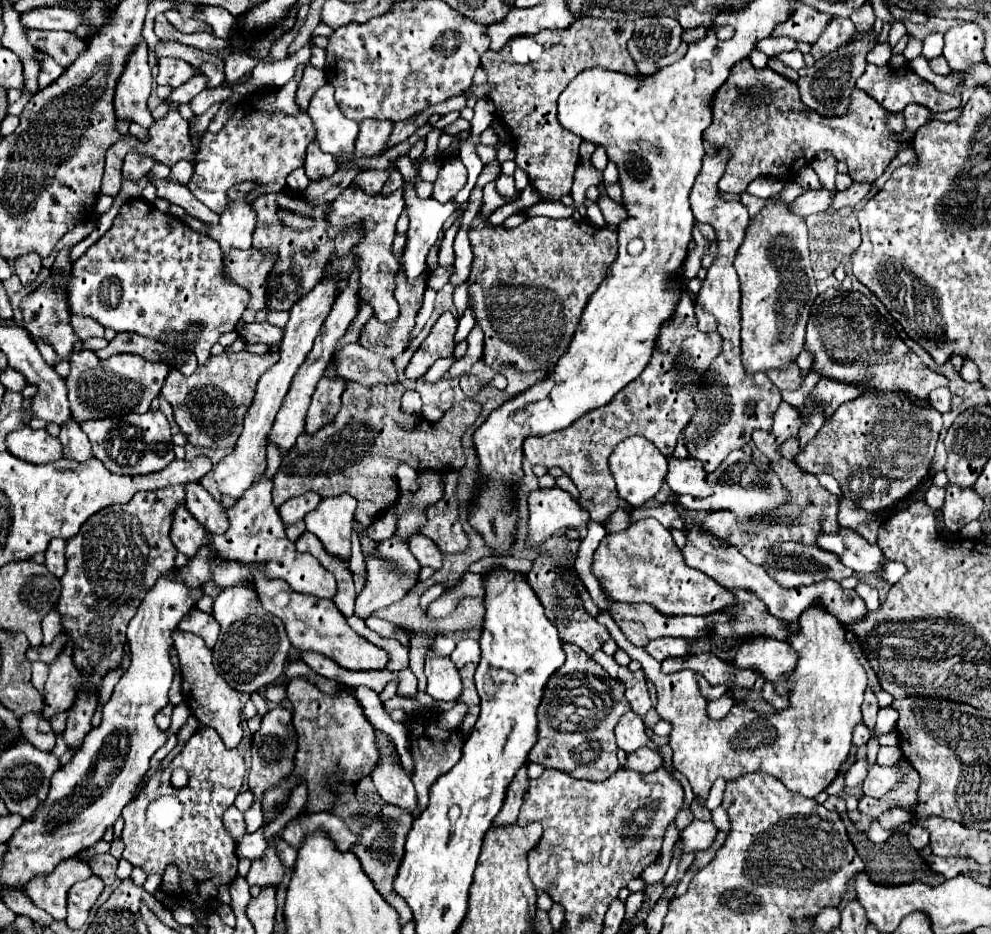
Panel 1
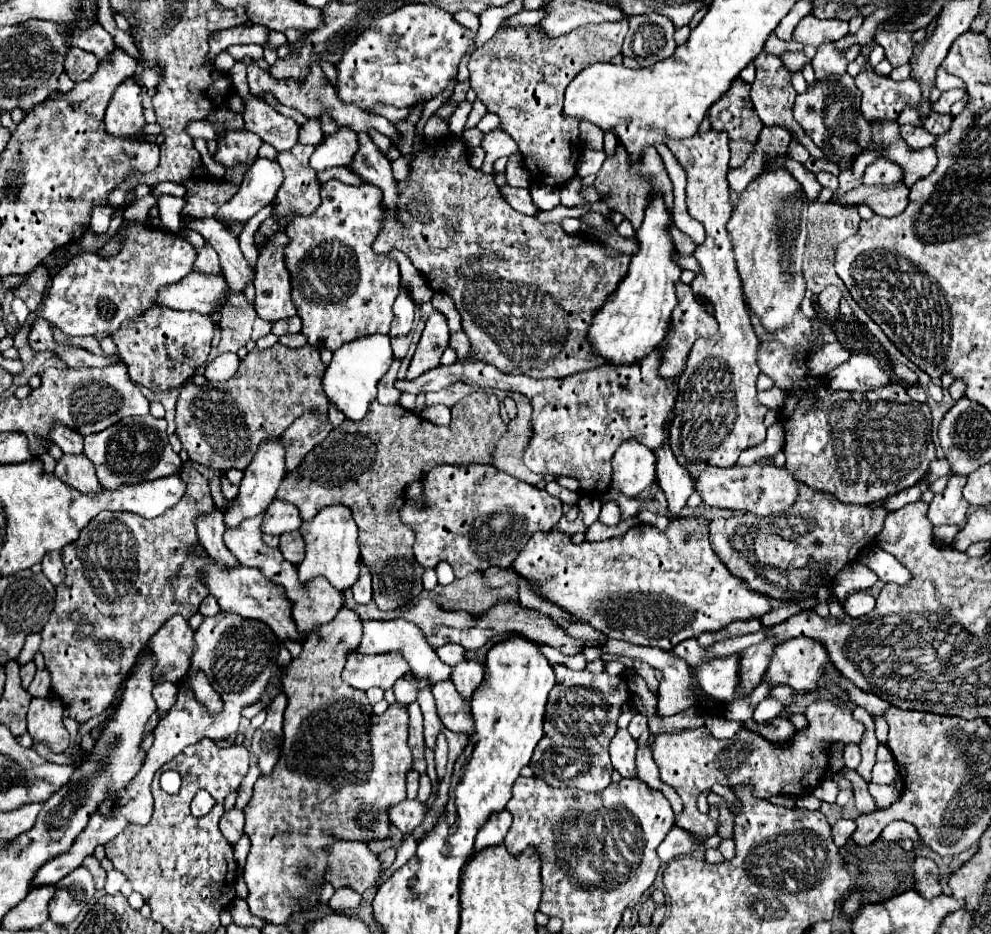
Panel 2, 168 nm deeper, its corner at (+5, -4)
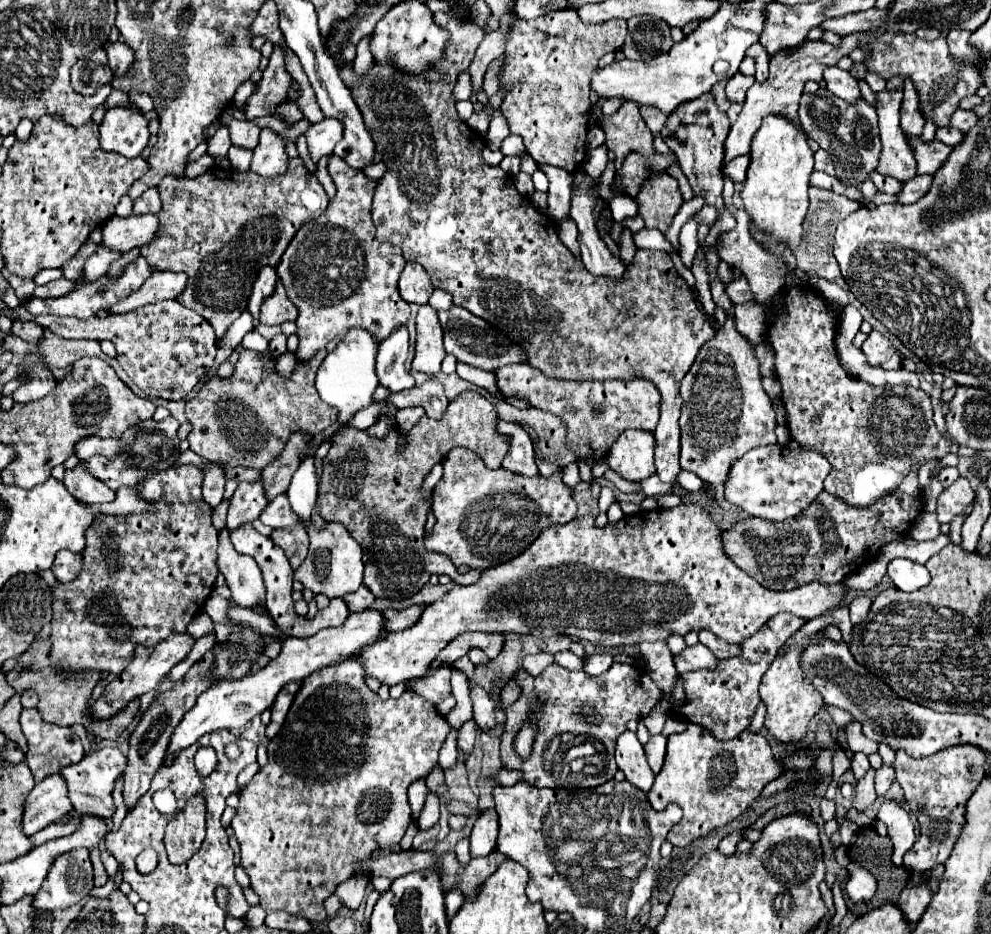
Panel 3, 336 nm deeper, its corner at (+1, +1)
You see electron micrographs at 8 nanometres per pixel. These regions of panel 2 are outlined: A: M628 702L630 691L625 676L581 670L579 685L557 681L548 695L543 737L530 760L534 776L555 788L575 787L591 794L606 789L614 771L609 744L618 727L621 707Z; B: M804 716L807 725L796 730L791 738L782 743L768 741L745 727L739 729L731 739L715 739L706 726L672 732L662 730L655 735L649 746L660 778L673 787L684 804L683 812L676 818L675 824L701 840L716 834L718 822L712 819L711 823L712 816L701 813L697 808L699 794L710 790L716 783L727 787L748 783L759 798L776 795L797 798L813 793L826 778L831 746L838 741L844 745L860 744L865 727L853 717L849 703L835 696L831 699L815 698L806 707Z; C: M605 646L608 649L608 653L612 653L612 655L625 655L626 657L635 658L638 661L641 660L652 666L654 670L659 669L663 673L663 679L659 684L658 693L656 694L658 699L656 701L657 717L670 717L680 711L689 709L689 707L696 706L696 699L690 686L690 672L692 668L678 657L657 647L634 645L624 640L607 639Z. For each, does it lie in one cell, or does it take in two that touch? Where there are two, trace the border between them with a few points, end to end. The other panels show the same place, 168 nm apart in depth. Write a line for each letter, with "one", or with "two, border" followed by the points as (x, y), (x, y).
A: one
B: one
C: one

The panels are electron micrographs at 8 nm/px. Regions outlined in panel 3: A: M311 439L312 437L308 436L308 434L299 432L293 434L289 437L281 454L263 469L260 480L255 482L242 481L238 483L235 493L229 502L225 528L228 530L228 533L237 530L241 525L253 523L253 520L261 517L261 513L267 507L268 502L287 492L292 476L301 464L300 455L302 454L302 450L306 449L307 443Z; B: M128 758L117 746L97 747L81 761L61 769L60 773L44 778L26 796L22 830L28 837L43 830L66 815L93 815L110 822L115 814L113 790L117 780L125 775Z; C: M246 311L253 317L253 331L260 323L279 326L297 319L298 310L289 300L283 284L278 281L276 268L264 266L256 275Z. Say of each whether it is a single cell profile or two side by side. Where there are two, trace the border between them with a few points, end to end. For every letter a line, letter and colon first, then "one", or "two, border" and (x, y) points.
A: two, border (261, 478), (265, 491), (267, 503)
B: two, border (60, 773), (66, 782), (67, 795), (73, 806), (74, 813)
C: two, border (278, 281), (272, 293), (259, 306), (258, 320), (260, 322)

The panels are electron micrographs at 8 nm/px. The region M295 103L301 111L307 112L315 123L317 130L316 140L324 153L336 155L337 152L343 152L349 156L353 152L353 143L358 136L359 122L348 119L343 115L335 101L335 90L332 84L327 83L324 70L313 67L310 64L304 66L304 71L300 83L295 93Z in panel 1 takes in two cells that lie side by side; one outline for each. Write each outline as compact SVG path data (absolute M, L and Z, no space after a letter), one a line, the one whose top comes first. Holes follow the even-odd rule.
M310 64L304 66L302 79L300 79L295 93L295 103L301 111L307 112L314 93L326 85L326 82L324 70L316 69Z
M332 84L323 85L314 93L307 110L315 123L316 140L324 153L336 155L343 152L349 156L353 152L353 143L358 136L359 122L343 115L335 101Z

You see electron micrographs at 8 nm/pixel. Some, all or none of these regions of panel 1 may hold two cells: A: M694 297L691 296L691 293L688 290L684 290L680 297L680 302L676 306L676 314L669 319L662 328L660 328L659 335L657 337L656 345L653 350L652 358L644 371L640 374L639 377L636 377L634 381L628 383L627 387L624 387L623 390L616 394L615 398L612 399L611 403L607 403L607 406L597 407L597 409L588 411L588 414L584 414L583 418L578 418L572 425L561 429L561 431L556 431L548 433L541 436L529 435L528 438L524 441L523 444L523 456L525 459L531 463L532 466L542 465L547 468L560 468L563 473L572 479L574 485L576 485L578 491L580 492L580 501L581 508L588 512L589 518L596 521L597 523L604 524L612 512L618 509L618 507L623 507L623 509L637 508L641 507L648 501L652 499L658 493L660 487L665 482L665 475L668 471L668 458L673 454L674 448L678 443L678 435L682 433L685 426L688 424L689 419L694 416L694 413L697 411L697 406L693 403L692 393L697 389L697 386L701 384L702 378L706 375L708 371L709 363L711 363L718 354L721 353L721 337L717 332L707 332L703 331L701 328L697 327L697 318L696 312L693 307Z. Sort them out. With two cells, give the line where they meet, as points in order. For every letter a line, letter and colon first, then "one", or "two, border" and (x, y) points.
A: two, border (667, 458), (640, 435), (626, 437), (609, 454), (608, 466), (617, 494), (631, 507)

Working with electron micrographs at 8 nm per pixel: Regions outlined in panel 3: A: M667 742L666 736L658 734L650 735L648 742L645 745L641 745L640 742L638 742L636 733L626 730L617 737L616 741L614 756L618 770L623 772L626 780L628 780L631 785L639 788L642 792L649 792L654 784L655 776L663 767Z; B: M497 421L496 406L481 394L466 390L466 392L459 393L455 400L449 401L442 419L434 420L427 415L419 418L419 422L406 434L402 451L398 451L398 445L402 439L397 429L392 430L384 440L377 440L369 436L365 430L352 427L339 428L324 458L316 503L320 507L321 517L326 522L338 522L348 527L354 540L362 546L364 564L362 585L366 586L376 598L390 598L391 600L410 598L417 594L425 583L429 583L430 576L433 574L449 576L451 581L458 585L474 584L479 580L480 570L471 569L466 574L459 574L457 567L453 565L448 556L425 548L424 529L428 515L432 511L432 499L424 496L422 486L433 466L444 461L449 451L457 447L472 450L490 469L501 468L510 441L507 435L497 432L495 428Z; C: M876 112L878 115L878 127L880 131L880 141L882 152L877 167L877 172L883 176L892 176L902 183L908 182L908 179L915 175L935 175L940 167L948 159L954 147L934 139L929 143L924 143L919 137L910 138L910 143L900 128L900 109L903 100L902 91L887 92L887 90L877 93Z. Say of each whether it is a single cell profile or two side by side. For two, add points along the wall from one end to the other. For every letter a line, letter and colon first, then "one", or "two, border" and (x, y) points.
A: two, border (644, 745), (643, 750), (646, 762), (655, 775)
B: one
C: two, border (910, 144), (916, 162), (917, 174)

